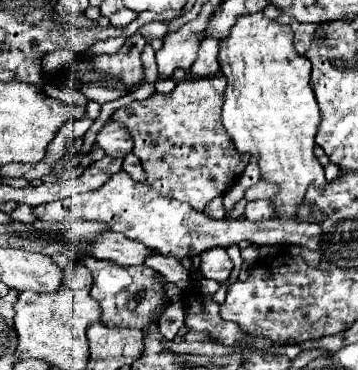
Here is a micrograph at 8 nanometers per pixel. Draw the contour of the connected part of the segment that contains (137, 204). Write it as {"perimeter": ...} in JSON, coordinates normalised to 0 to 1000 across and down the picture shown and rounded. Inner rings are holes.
{"perimeter":[[[335,462],[313,473],[274,516],[229,522],[179,543],[151,543],[128,554],[106,554],[89,565],[95,581],[117,597],[179,597],[179,592],[257,592],[296,603],[313,624],[352,635],[358,646],[391,651],[419,673],[436,673],[453,689],[475,689],[492,700],[542,695],[587,668],[642,668],[665,662],[670,651],[698,651],[715,662],[765,662],[765,657],[810,657],[810,662],[849,662],[860,673],[883,673],[894,651],[899,619],[877,603],[832,603],[827,592],[754,592],[754,597],[687,597],[687,592],[592,592],[525,549],[464,538],[436,522],[408,495],[374,495],[363,473]]]}

